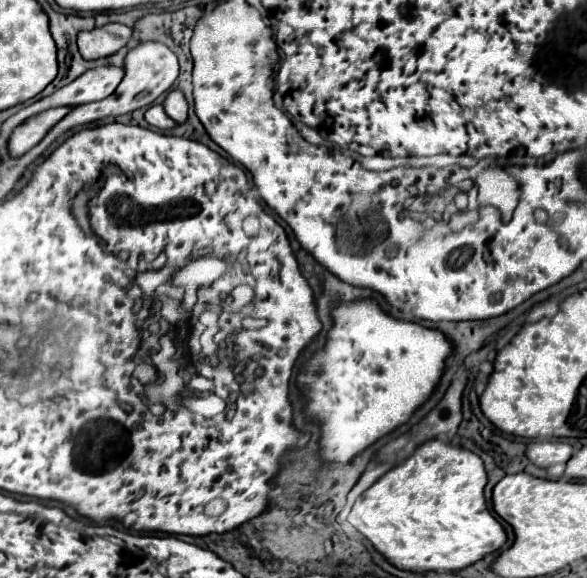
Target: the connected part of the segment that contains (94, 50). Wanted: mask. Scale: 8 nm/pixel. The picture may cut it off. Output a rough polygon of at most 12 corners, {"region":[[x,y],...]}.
{"region":[[108,23],[82,31],[84,59],[100,59],[122,49],[132,29]]}

